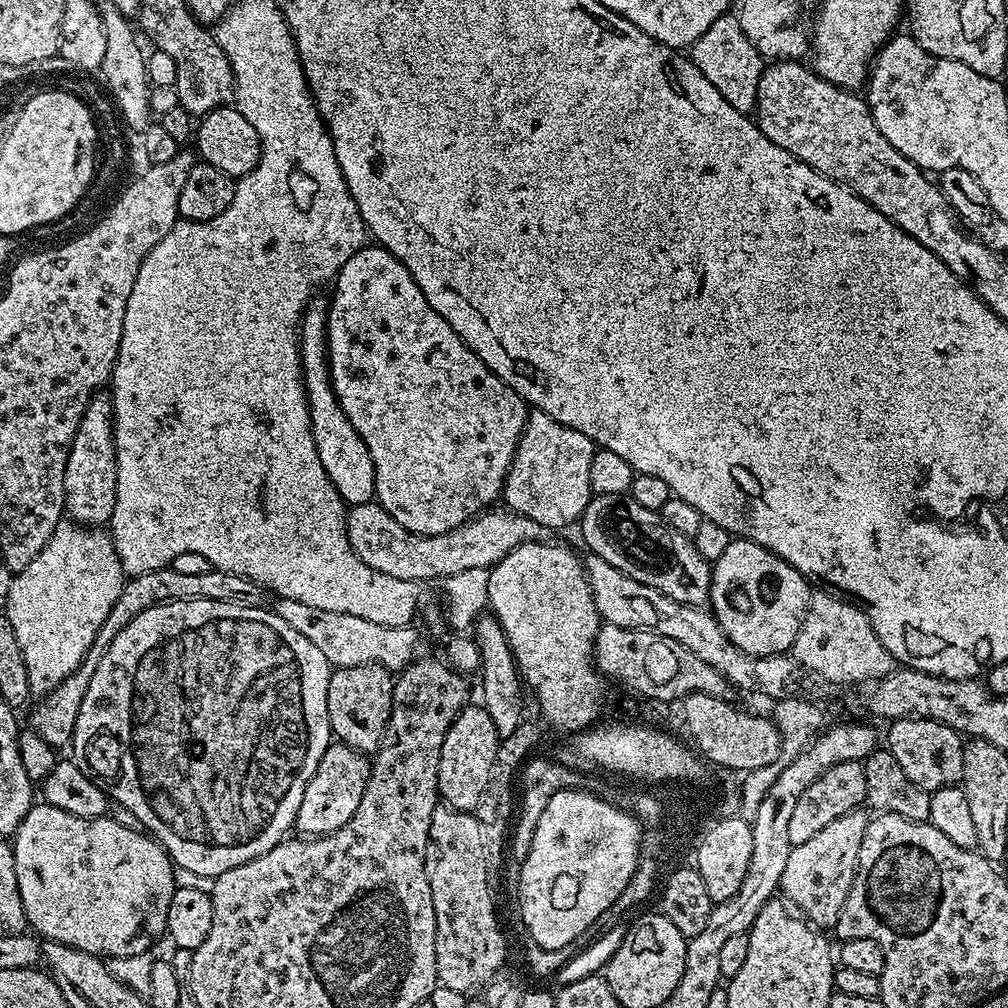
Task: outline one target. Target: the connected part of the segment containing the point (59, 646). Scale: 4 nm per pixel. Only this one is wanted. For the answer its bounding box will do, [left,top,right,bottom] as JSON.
[6,518,125,697]

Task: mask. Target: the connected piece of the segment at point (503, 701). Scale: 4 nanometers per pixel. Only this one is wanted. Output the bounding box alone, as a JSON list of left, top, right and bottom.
[472,614,524,738]

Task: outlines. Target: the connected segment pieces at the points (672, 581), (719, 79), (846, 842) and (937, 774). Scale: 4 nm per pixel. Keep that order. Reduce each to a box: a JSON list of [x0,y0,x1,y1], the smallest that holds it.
[[578,494,712,608],[690,14,766,114],[780,807,869,929],[887,716,964,794]]

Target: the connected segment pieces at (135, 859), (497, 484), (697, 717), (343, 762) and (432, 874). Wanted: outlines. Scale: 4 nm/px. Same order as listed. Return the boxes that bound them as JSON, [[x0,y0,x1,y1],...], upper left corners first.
[[11,802,178,958],[327,246,530,536],[679,692,781,774],[294,742,370,838],[424,802,508,994]]

